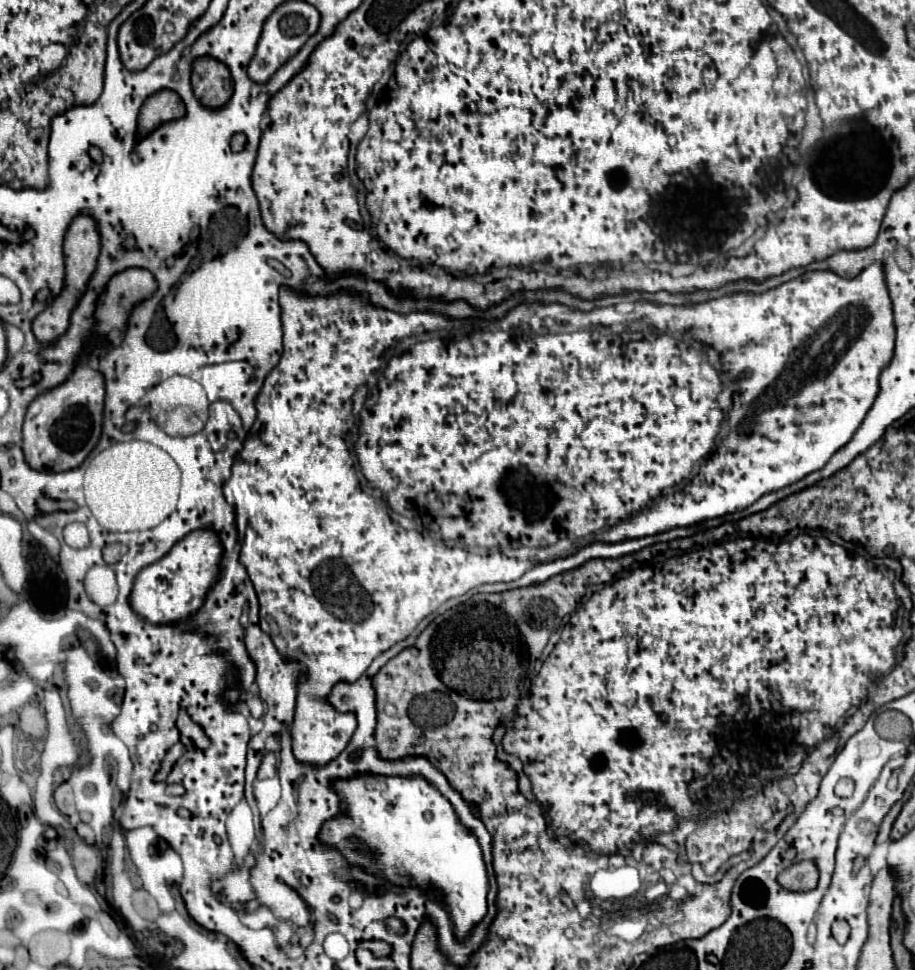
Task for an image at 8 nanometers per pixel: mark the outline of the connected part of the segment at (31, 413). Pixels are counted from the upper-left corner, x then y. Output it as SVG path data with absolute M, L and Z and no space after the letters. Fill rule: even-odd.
M81 359L73 375L59 387L39 395L27 409L23 425L23 455L35 471L69 471L83 463L101 437L105 381L87 359Z

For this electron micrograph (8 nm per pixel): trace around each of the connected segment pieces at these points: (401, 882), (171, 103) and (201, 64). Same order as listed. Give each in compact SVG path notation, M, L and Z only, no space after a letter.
M359 773L349 779L335 779L331 787L341 797L341 811L321 825L317 839L327 847L335 847L349 865L357 865L381 881L429 893L429 897L439 901L449 913L457 941L467 939L471 929L487 915L489 877L481 845L477 837L459 821L451 801L445 799L433 783L419 775L387 777L375 773Z
M169 89L157 91L141 107L137 121L137 137L143 139L153 133L159 125L181 117L185 117L185 103L181 101L181 97Z
M211 57L195 61L191 85L195 97L207 109L221 109L233 95L233 79L229 69Z

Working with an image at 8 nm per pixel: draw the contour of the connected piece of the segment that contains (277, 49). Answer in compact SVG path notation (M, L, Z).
M287 1L279 5L263 25L263 33L257 43L257 53L247 69L249 79L255 83L267 83L273 77L273 73L303 47L303 43L317 31L317 27L319 27L319 11L313 5L305 1Z

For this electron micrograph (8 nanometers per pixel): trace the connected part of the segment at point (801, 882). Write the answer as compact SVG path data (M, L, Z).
M797 861L791 867L783 869L777 877L779 885L789 889L789 891L807 891L807 889L815 889L817 887L817 879L819 879L819 871L817 865L813 861Z

